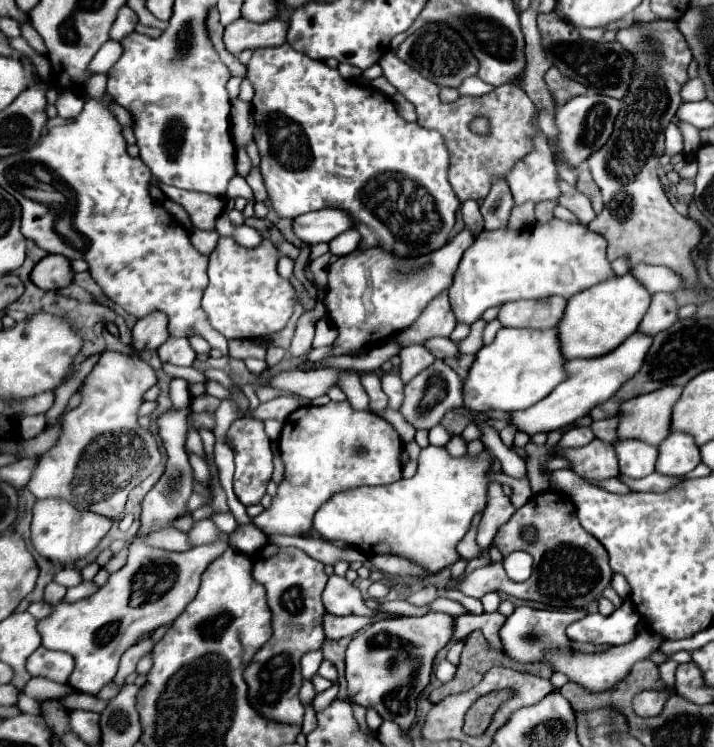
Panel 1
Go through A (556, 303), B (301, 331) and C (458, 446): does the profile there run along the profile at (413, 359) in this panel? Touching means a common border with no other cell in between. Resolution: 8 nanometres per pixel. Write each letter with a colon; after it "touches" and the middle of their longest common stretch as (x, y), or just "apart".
A: apart
B: apart
C: apart

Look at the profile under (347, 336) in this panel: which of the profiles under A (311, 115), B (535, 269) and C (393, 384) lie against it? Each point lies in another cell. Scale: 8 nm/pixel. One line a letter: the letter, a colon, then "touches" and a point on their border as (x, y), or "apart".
A: touches (399, 255)
B: touches (459, 262)
C: apart

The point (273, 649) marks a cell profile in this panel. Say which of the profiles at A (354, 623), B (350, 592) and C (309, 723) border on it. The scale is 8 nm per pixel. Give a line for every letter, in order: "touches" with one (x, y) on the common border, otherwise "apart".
A: touches (322, 624)
B: touches (322, 594)
C: touches (303, 714)

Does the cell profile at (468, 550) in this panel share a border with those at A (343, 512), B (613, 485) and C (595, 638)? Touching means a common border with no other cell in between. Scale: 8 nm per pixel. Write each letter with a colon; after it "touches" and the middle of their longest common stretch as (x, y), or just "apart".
A: touches (465, 534)
B: apart
C: apart

